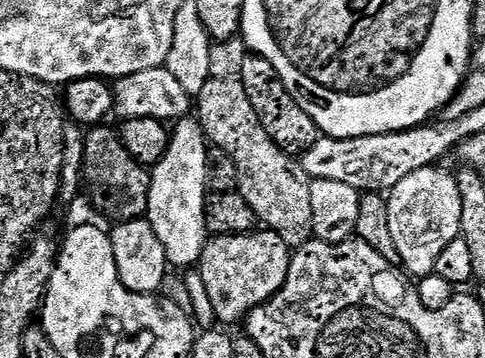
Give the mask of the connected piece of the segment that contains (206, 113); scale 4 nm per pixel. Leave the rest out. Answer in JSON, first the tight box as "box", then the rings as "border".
{"box":[198,37,313,248],"border":[[[243,37],[231,38],[228,42],[218,42],[210,52],[210,76],[198,96],[198,121],[204,129],[204,136],[215,149],[226,152],[238,168],[239,194],[246,204],[254,208],[257,223],[272,230],[290,248],[306,245],[313,237],[311,217],[311,184],[306,171],[293,155],[288,154],[262,128],[242,88],[242,60],[248,58],[250,51],[244,45]]]}

